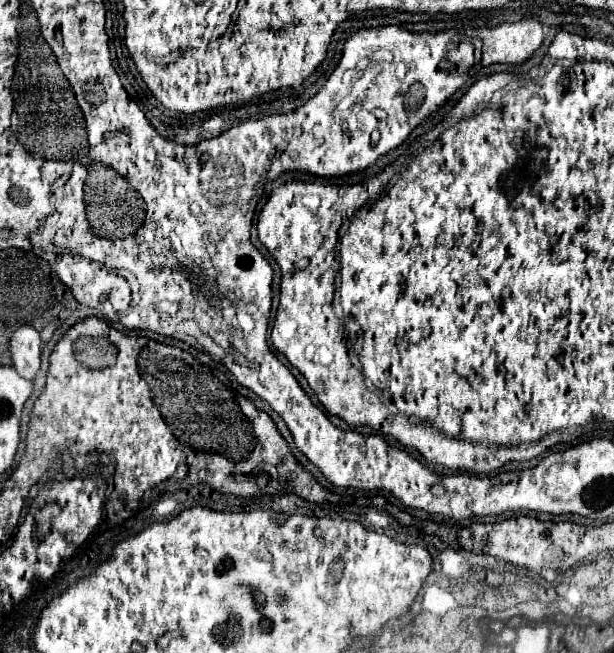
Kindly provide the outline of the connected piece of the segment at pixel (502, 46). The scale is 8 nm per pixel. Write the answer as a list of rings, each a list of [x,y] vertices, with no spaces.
[[[531,17],[519,23],[505,23],[497,29],[483,29],[483,67],[493,63],[521,65],[533,57],[541,43],[541,23]]]

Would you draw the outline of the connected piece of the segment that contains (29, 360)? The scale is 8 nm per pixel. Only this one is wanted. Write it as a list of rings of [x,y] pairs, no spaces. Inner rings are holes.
[[[19,327],[11,337],[11,353],[15,369],[25,377],[35,377],[41,363],[41,339],[35,329]]]

